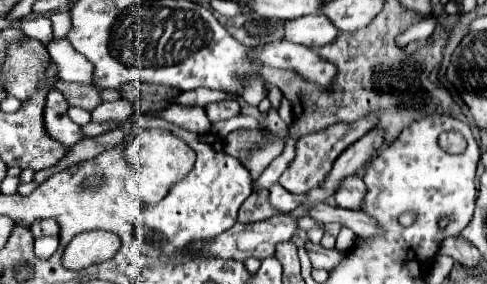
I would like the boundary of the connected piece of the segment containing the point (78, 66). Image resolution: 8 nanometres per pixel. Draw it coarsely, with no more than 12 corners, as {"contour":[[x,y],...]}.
{"contour":[[63,40],[47,50],[63,82],[91,84],[93,66]]}

